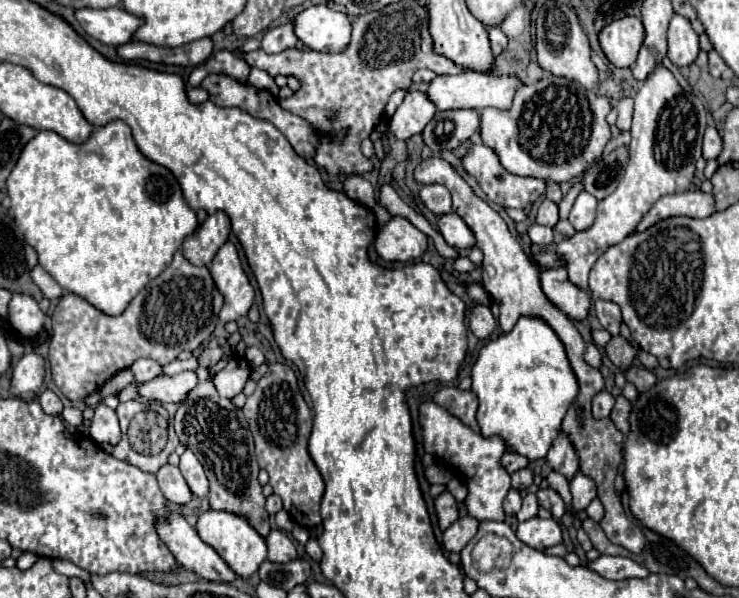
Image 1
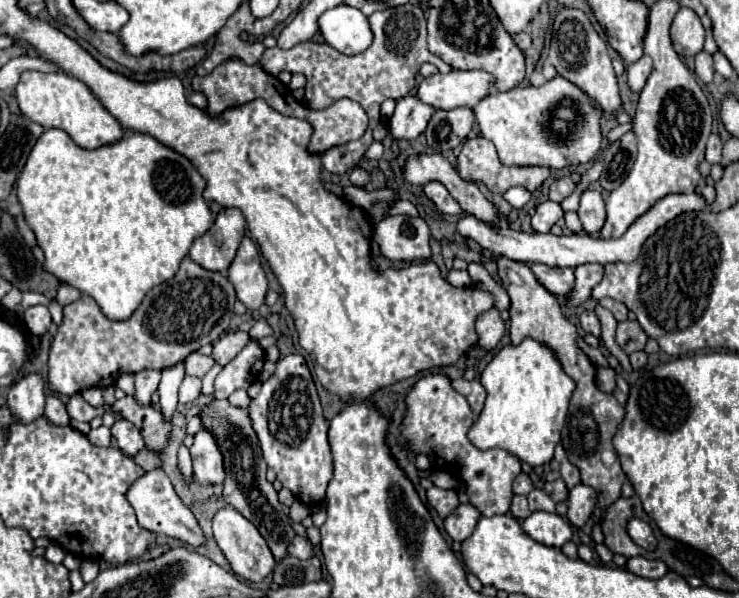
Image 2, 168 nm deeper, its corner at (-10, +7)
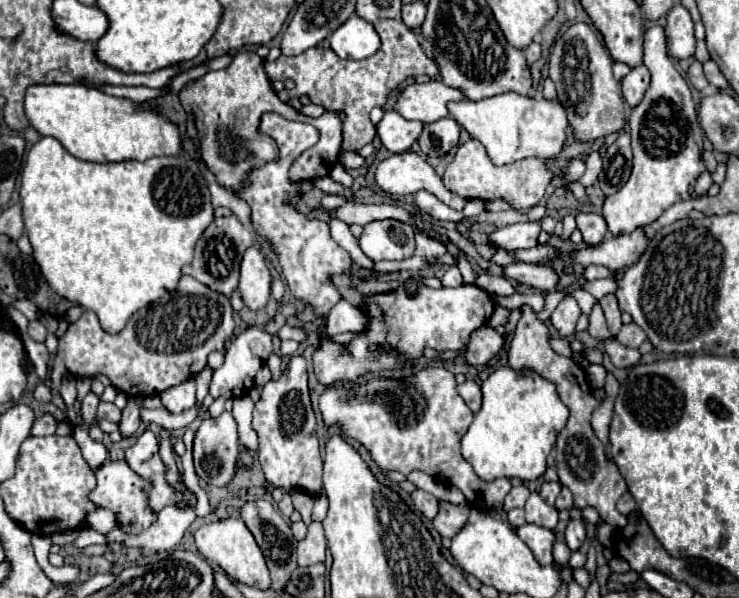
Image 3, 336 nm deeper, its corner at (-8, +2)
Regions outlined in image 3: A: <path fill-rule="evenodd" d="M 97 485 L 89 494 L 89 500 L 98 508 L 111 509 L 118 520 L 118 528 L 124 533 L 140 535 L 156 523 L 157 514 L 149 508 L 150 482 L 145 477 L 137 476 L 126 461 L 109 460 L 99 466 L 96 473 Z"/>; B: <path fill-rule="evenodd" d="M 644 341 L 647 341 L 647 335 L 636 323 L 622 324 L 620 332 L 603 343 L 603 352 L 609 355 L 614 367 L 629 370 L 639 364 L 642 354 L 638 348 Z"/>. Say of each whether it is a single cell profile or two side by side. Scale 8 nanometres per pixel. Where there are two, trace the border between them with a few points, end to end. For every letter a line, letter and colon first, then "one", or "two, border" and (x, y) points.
A: one
B: two, border (614, 336), (625, 346), (637, 349)

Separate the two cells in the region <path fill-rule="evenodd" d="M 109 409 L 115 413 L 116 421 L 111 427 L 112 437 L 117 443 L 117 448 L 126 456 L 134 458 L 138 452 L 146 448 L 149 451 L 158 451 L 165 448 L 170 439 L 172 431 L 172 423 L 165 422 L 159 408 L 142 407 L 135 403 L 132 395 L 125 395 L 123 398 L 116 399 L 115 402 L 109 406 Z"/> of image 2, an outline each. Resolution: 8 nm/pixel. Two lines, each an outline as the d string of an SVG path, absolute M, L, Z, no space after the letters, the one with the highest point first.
M125 395L120 400L116 399L109 409L115 413L116 418L134 424L136 429L141 432L147 450L154 452L167 446L172 423L164 421L159 408L155 408L153 405L142 407L135 403L132 395Z
M116 418L111 430L117 448L126 456L134 458L138 452L144 450L145 441L142 439L141 432L131 422Z

